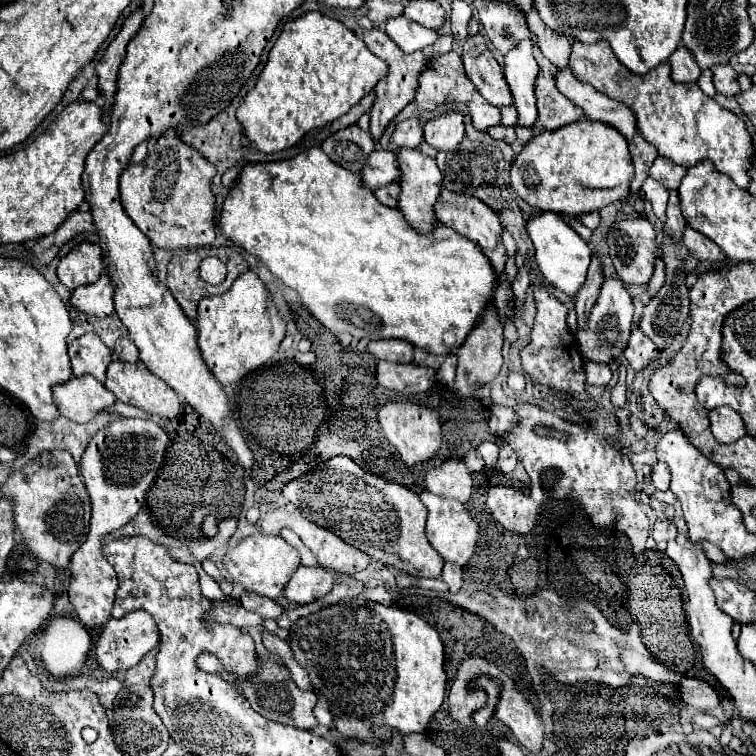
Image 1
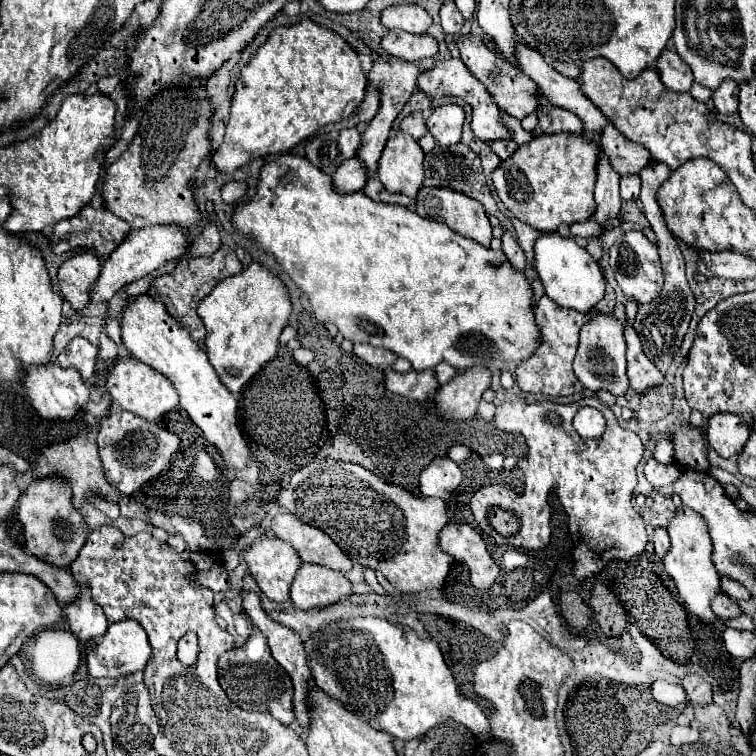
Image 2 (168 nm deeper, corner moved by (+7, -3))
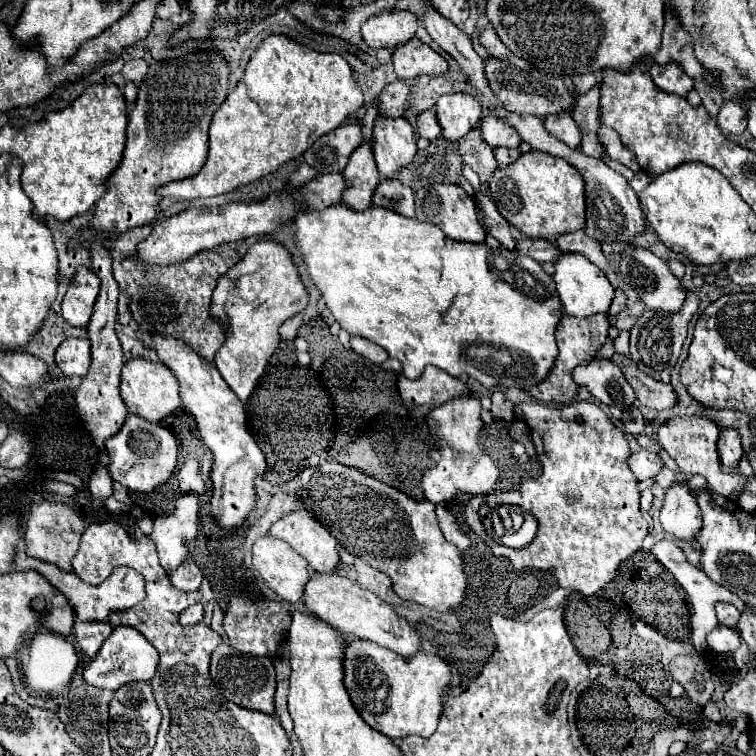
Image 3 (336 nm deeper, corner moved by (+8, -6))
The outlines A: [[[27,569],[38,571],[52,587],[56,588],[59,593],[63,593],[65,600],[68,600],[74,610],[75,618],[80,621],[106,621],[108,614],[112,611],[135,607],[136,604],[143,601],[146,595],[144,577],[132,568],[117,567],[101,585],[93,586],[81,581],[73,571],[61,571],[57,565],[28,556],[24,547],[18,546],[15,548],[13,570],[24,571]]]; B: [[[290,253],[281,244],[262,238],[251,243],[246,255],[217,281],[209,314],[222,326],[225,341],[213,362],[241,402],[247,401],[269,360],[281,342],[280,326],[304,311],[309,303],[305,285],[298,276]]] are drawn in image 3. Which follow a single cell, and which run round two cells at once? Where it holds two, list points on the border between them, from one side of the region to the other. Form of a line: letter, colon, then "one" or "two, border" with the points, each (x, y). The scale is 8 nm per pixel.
A: one
B: one

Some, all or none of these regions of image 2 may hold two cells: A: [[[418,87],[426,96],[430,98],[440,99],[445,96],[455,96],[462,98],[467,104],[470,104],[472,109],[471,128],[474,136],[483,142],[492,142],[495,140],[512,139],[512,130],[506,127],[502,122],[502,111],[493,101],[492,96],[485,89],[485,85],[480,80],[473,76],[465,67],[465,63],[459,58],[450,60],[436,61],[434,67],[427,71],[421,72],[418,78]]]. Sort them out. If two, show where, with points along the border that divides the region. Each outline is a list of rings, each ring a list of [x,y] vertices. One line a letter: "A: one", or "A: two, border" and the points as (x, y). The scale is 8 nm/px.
A: one

